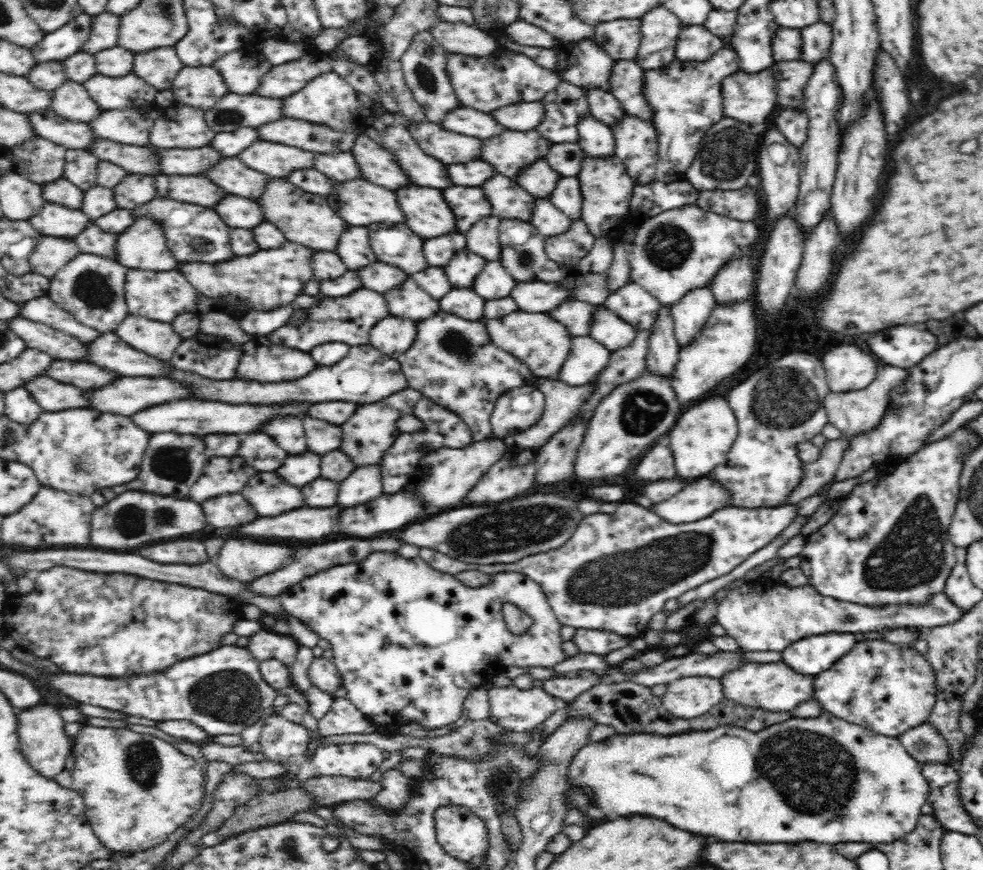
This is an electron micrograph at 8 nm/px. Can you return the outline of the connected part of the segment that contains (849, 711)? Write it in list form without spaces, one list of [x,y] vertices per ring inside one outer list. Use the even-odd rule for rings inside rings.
[[[882,639],[857,642],[849,654],[842,656],[829,670],[815,676],[814,686],[812,699],[819,702],[824,712],[889,737],[900,736],[923,724],[934,709],[937,693],[937,679],[925,656],[911,646],[898,647]]]

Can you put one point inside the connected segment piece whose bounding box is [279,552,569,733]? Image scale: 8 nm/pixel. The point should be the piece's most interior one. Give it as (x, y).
(401, 661)

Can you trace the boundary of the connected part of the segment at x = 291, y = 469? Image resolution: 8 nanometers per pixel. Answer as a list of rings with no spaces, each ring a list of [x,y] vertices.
[[[306,452],[306,454],[298,454],[298,456],[288,456],[282,464],[282,468],[278,468],[278,474],[294,486],[304,486],[314,482],[320,477],[320,456]]]

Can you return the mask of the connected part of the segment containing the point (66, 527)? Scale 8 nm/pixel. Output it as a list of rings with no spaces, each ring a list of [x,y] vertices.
[[[48,486],[36,498],[24,506],[18,514],[6,516],[2,522],[2,542],[6,544],[22,544],[30,548],[40,546],[84,546],[90,542],[90,520],[94,512],[94,504],[86,496],[66,494]]]

